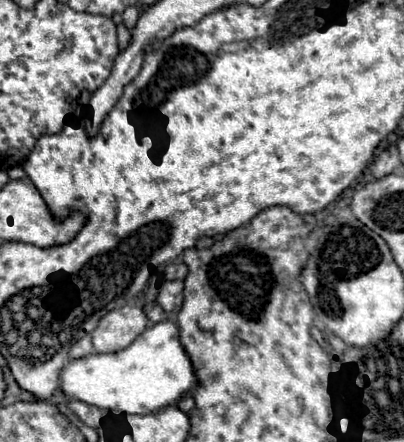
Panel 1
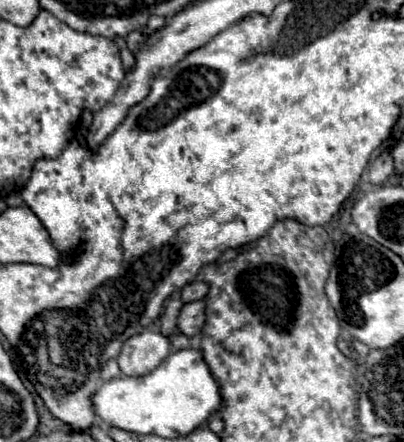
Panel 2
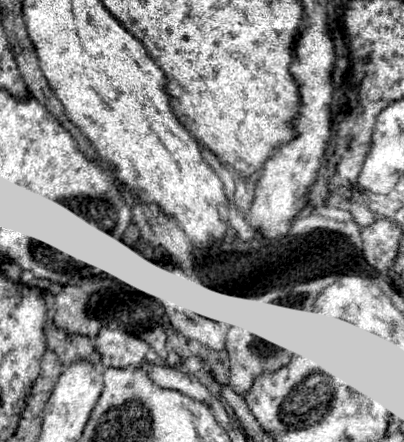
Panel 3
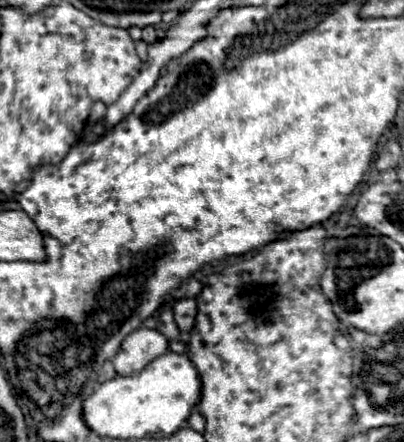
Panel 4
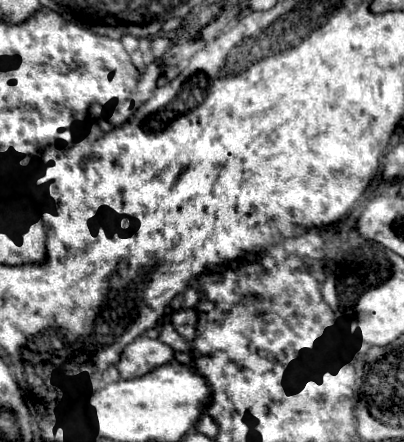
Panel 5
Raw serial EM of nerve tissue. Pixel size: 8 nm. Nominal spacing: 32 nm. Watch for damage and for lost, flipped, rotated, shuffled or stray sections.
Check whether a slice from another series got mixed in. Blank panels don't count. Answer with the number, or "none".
3

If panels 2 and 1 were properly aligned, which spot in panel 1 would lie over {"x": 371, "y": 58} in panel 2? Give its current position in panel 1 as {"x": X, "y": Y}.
{"x": 373, "y": 47}

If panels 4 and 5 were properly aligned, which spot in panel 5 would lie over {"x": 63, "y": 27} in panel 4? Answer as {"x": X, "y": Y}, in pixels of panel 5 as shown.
{"x": 50, "y": 38}

